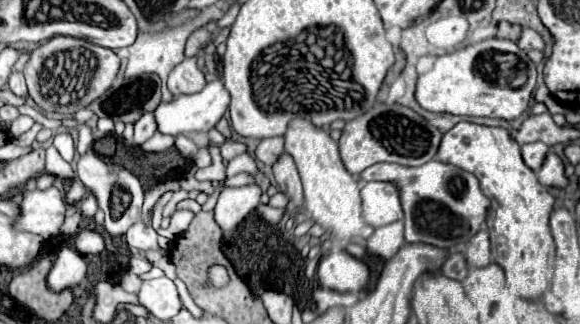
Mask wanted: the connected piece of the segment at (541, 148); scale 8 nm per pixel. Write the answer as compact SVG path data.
M527 143L521 147L521 155L523 155L523 161L533 169L541 169L543 165L543 159L545 159L545 153L549 151L549 147L545 143Z

